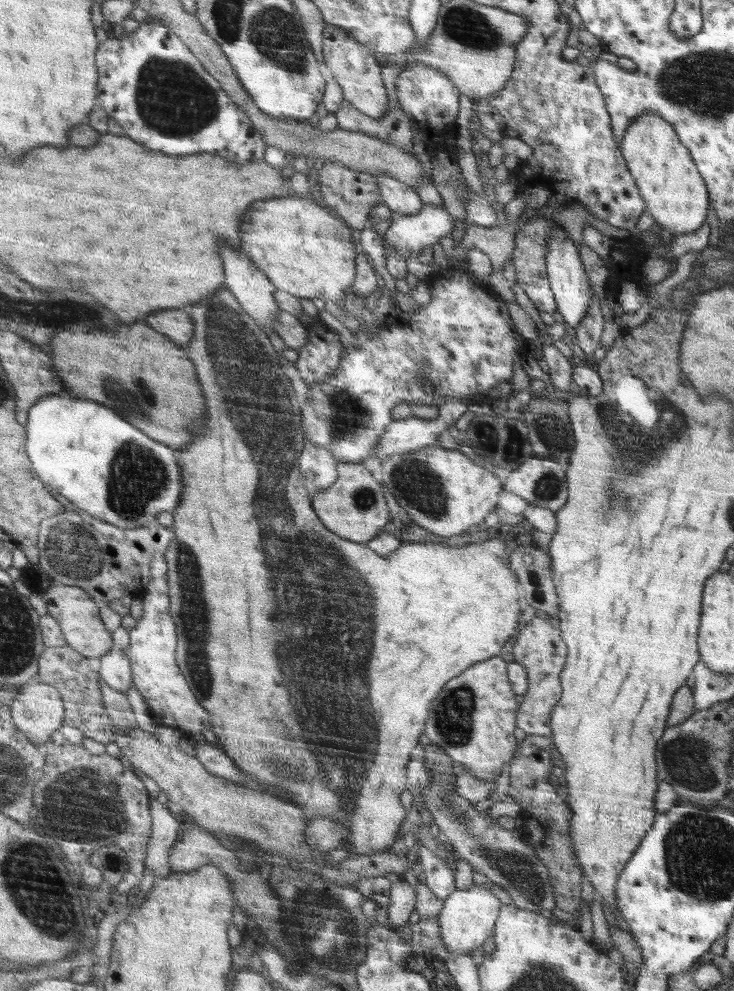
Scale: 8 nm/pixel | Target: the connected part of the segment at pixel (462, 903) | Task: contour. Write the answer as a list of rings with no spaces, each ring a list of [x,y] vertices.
[[[474,884],[467,889],[456,889],[445,901],[446,904],[444,904],[438,916],[440,939],[446,943],[446,947],[452,955],[470,953],[470,956],[472,956],[475,948],[482,947],[484,940],[493,936],[502,903],[494,895],[494,892],[488,889],[488,886],[476,886]]]

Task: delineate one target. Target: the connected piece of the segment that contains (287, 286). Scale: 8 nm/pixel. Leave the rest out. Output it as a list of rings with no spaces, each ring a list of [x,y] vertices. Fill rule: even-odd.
[[[288,194],[265,200],[268,202],[256,202],[256,206],[252,206],[252,214],[248,214],[248,236],[244,238],[244,252],[248,258],[267,274],[279,290],[299,298],[333,299],[336,302],[344,300],[344,292],[348,290],[348,284],[355,282],[356,276],[356,246],[352,242],[350,228],[332,218],[310,197]]]

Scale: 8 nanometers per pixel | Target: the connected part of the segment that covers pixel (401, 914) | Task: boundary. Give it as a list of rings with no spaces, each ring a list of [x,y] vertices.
[[[412,879],[395,881],[390,890],[390,906],[387,908],[389,925],[398,927],[408,923],[410,914],[415,911],[415,900]]]

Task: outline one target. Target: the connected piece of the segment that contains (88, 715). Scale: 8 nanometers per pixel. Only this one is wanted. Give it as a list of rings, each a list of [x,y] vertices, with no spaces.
[[[70,644],[48,648],[41,660],[40,678],[37,681],[52,684],[63,694],[68,722],[82,729],[87,737],[112,744],[117,738],[118,730],[105,702],[101,670],[92,670],[90,659]]]

